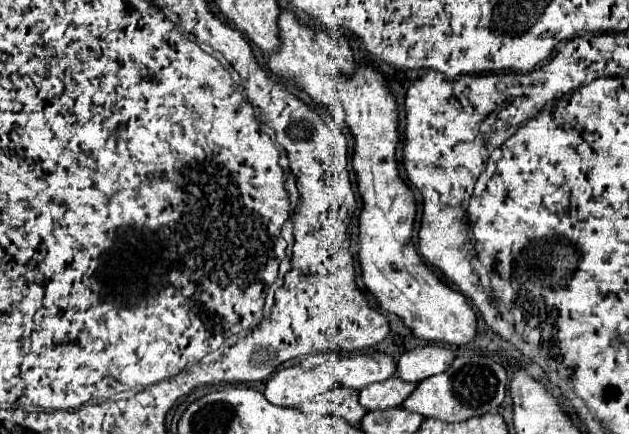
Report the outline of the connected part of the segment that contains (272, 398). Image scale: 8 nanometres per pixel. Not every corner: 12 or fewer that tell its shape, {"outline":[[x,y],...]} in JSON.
{"outline":[[299,365],[273,373],[265,399],[297,407],[323,387]]}

